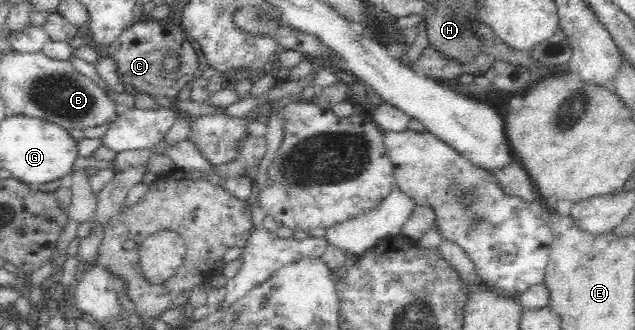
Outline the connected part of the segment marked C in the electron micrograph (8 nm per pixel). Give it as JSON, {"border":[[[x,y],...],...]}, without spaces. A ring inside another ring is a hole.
{"border":[[[166,20],[137,21],[130,25],[107,48],[107,58],[111,58],[117,64],[117,76],[123,83],[126,91],[152,95],[168,96],[170,99],[183,89],[187,83],[199,74],[199,61],[194,46],[185,37],[185,29],[182,26]],[[167,54],[177,54],[179,65],[175,71],[167,71],[164,68],[164,57]]]}

